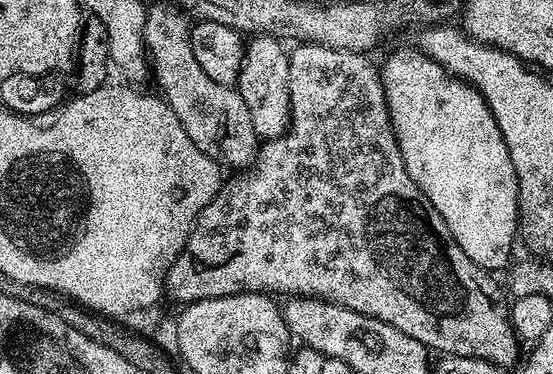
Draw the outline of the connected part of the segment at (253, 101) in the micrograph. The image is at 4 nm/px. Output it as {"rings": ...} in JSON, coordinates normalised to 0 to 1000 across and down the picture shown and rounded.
{"rings":[[[458,94],[443,123],[443,155],[429,203],[429,251],[447,281],[467,369],[485,372],[514,356],[523,321],[523,142],[503,102]]]}

